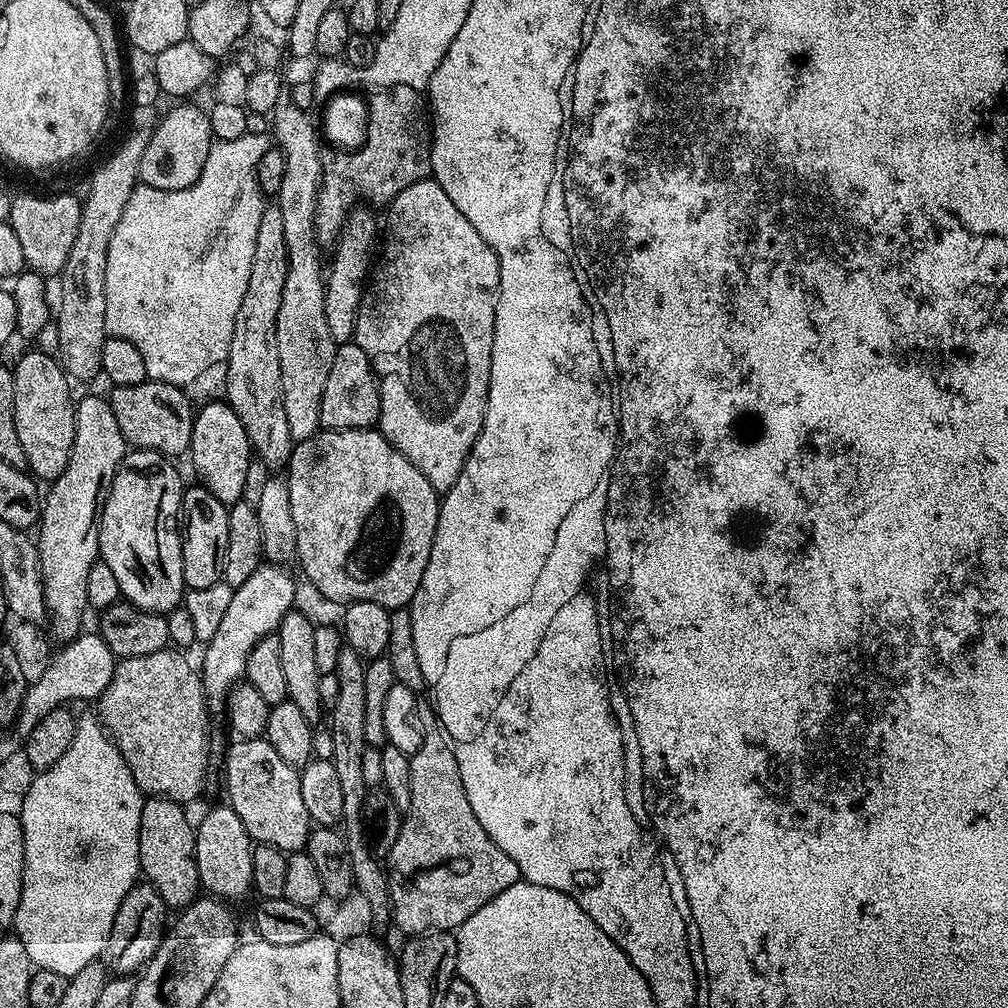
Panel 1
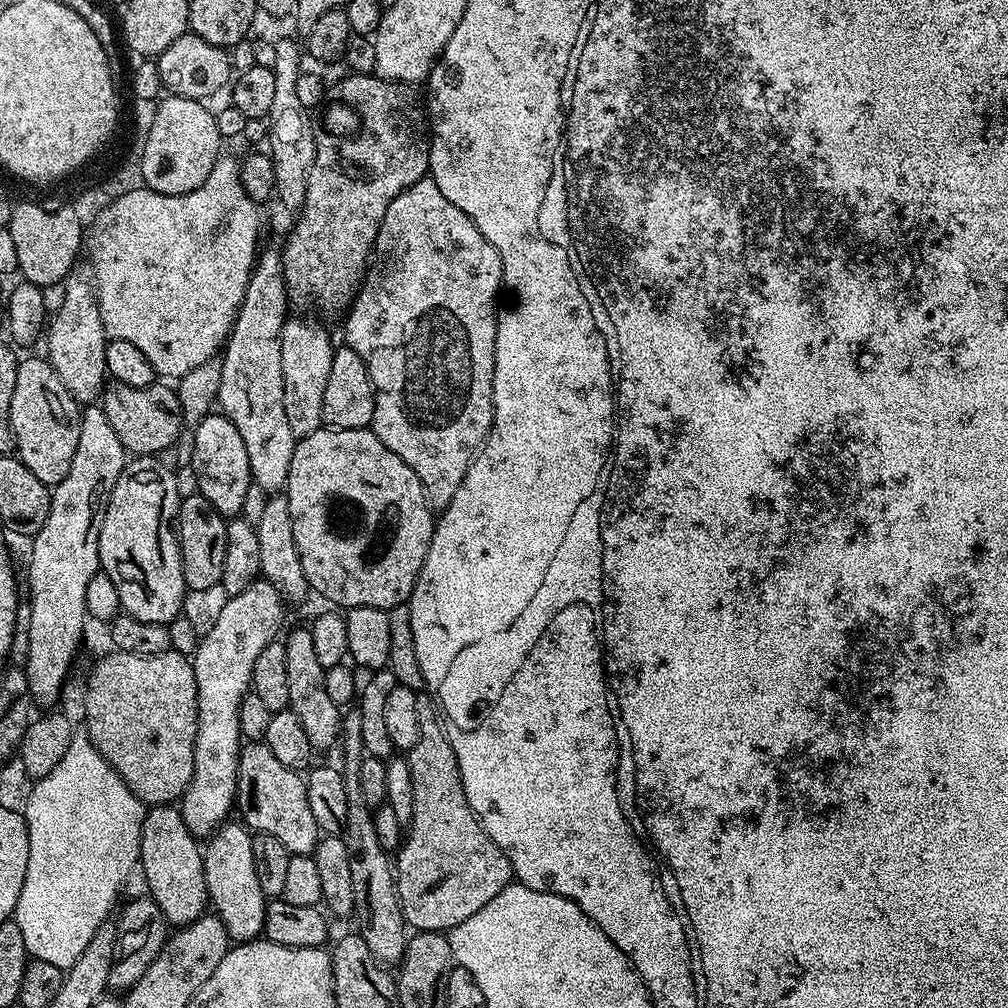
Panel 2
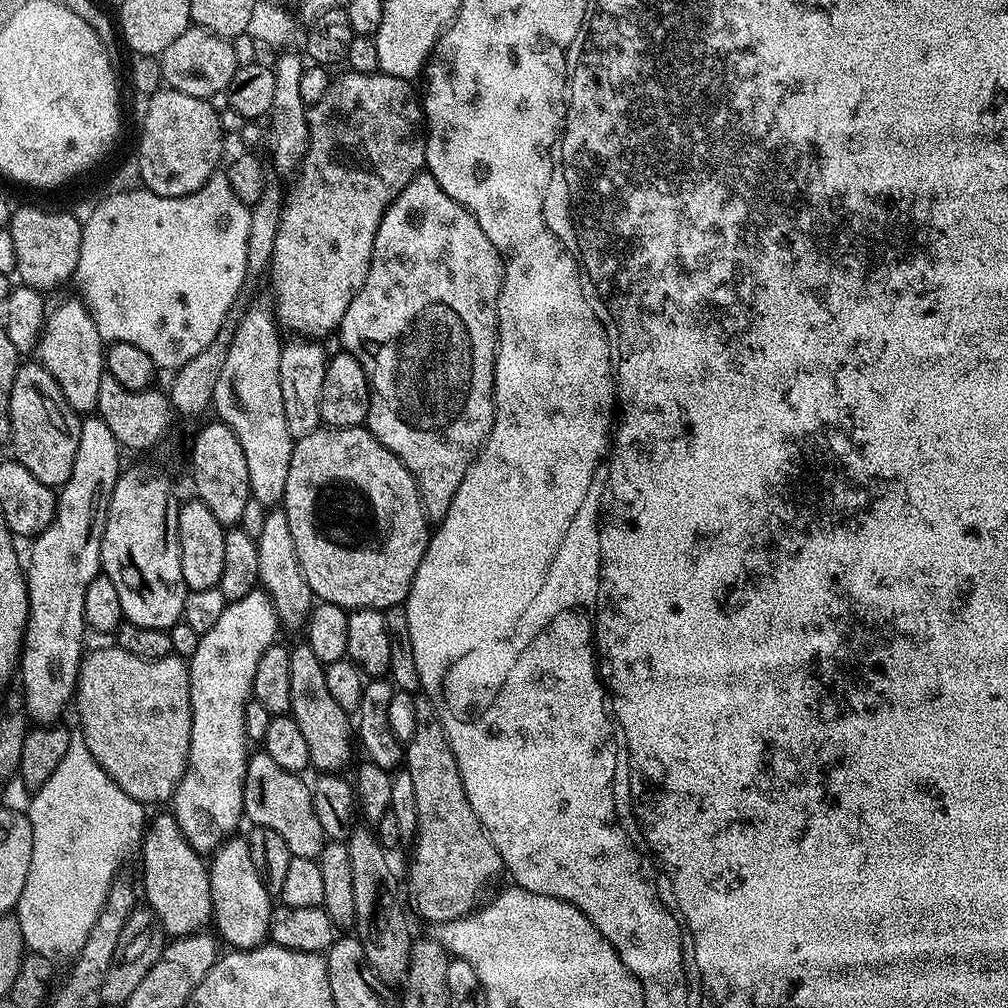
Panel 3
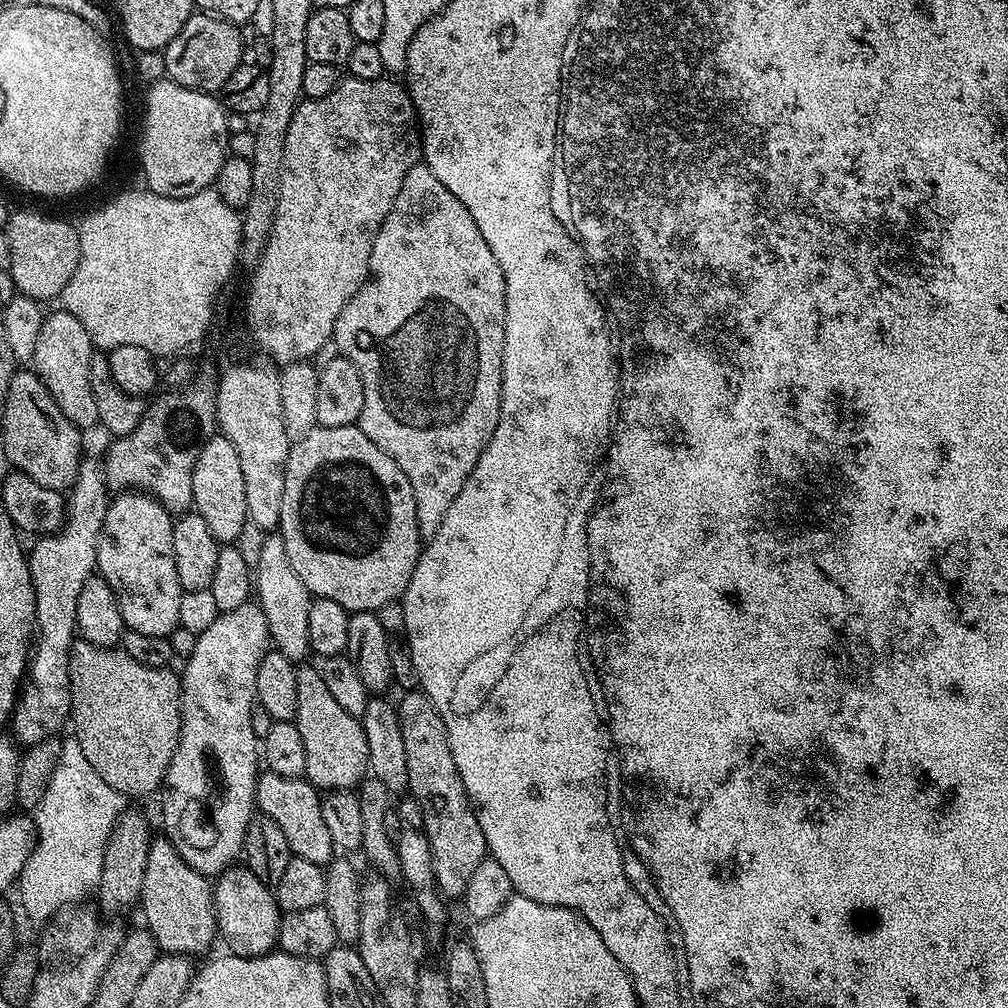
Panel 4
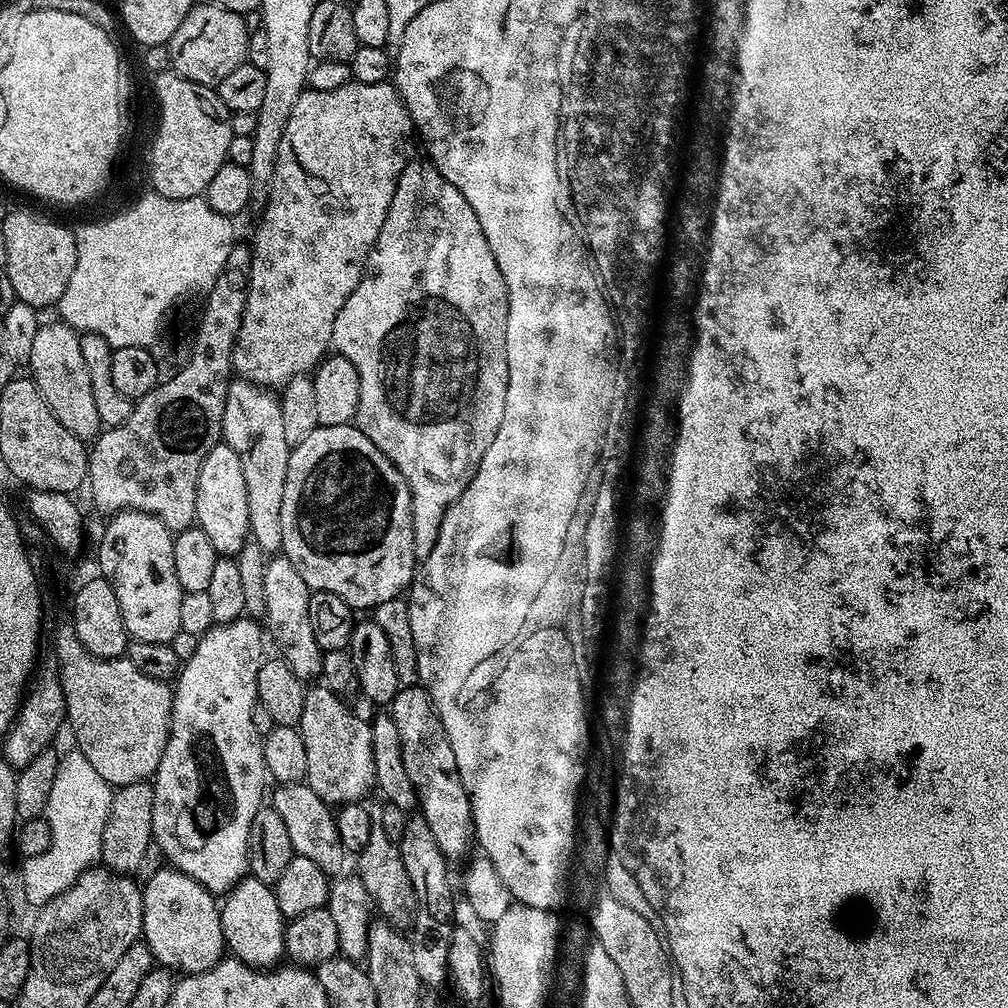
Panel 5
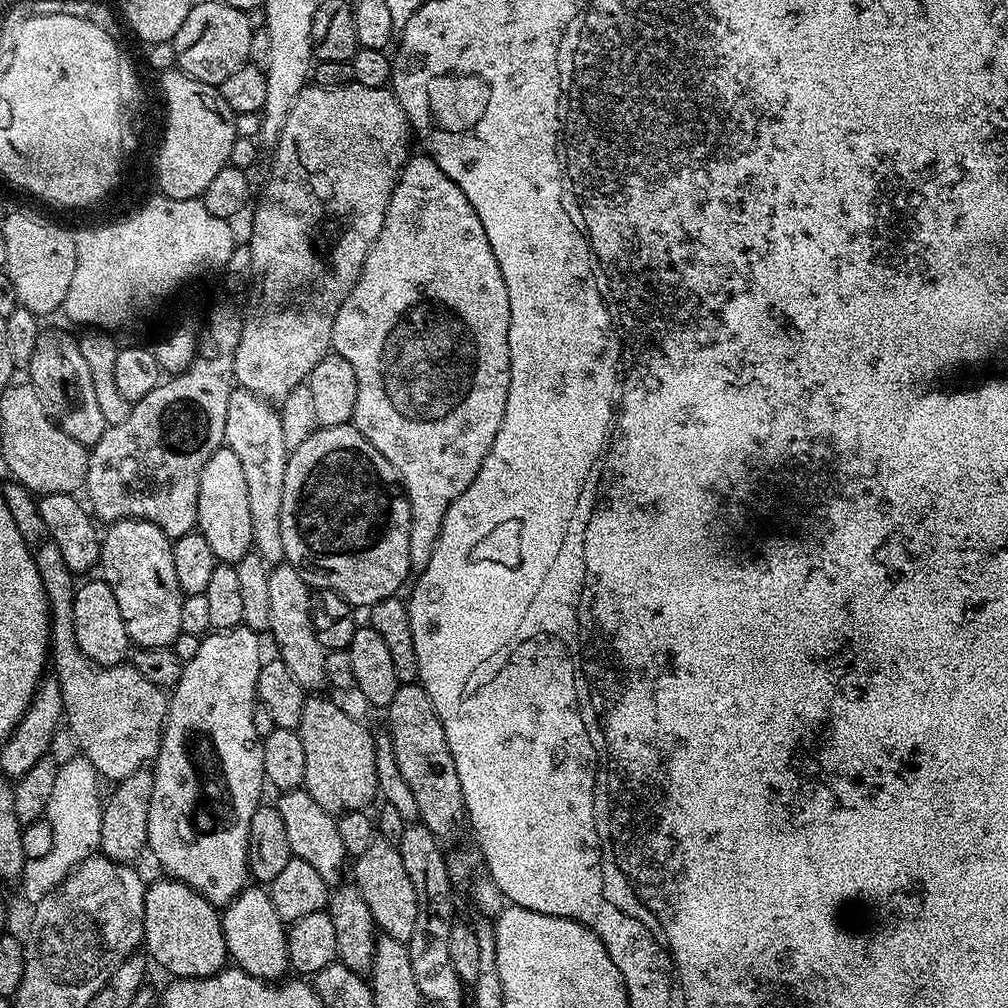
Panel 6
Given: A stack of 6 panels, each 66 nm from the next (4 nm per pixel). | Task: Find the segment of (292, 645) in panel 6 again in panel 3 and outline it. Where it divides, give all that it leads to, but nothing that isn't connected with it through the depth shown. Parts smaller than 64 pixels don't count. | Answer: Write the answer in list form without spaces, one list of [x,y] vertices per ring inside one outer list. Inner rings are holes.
[[[272,510],[265,515],[262,534],[255,542],[258,546],[259,587],[271,598],[279,627],[303,629],[313,610],[314,597],[300,569],[294,550],[294,538],[290,538],[290,526],[283,510]]]

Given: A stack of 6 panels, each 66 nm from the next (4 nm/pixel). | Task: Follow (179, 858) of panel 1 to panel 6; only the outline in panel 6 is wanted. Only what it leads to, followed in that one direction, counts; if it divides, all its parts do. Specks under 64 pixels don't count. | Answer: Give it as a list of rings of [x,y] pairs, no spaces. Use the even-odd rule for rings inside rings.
[[[163,878],[157,884],[149,883],[144,890],[144,938],[143,947],[160,968],[169,972],[169,977],[181,980],[193,980],[203,976],[213,976],[215,972],[224,971],[230,957],[226,938],[220,921],[221,913],[217,905],[205,898],[201,892],[195,892],[190,886],[180,883],[179,880]]]

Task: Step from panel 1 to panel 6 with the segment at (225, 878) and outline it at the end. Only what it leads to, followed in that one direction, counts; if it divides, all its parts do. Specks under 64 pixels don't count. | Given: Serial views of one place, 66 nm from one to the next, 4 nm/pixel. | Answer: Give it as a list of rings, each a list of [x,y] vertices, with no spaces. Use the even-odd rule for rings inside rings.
[[[245,887],[223,909],[220,921],[228,954],[235,967],[241,968],[246,974],[257,976],[259,980],[269,982],[279,981],[285,975],[283,972],[289,971],[286,925],[278,918],[278,910],[274,910],[271,895],[263,887]]]

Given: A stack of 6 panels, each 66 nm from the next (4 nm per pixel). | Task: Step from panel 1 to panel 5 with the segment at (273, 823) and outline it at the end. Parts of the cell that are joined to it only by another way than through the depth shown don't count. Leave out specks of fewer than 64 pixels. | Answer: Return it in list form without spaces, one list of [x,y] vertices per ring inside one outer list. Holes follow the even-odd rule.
[[[306,782],[299,784],[281,784],[270,792],[270,807],[278,810],[282,822],[286,822],[286,831],[290,833],[290,846],[293,853],[302,858],[310,858],[324,872],[340,874],[345,871],[346,853],[338,838],[338,826],[333,809]]]

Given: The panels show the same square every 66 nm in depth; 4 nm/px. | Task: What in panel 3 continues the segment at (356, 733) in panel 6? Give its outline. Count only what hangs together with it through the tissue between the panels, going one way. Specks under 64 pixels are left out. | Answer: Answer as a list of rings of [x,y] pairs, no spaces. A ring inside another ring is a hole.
[[[300,642],[290,651],[290,706],[294,722],[302,729],[306,747],[310,750],[310,765],[320,774],[340,774],[352,760],[354,748],[354,724],[350,714],[334,702],[326,687],[324,665],[318,662],[314,650],[306,642]]]

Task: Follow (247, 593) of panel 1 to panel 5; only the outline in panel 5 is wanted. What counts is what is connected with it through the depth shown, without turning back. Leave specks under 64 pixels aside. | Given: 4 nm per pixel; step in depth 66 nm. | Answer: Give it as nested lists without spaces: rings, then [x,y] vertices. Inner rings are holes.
[[[241,618],[239,620],[231,620],[230,622],[226,622],[225,624],[216,624],[213,628],[211,628],[206,635],[200,637],[200,641],[198,642],[198,650],[194,650],[194,658],[190,658],[189,660],[183,661],[182,667],[175,677],[174,680],[174,691],[172,694],[172,725],[170,726],[170,738],[166,744],[166,750],[162,754],[162,762],[158,764],[158,770],[156,771],[154,779],[151,781],[152,785],[152,793],[154,794],[154,818],[152,819],[152,839],[154,841],[155,847],[158,849],[161,848],[164,851],[164,856],[169,865],[171,867],[176,868],[180,872],[185,872],[190,878],[194,878],[198,881],[202,887],[207,892],[211,892],[213,894],[227,894],[231,892],[232,887],[237,884],[239,880],[244,879],[245,876],[249,875],[248,871],[248,835],[250,834],[250,822],[254,822],[254,814],[258,814],[258,810],[265,803],[266,800],[266,788],[264,792],[264,780],[266,781],[266,777],[268,776],[268,771],[266,770],[266,766],[264,765],[264,741],[262,737],[258,734],[258,730],[254,730],[254,706],[258,702],[256,699],[256,687],[258,686],[258,670],[260,669],[262,663],[262,657],[265,655],[264,652],[264,644],[260,641],[260,632],[262,636],[262,628],[260,628],[255,619],[252,618]]]

